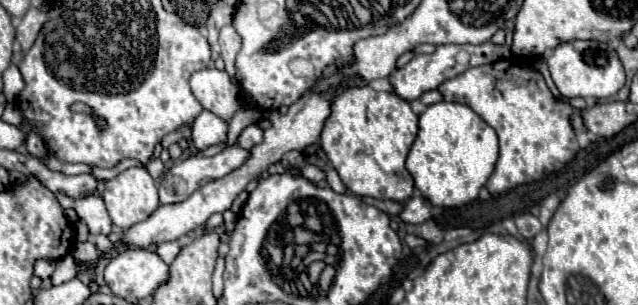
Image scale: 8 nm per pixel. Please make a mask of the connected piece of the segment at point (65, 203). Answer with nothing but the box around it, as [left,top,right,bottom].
[56,194,112,234]

